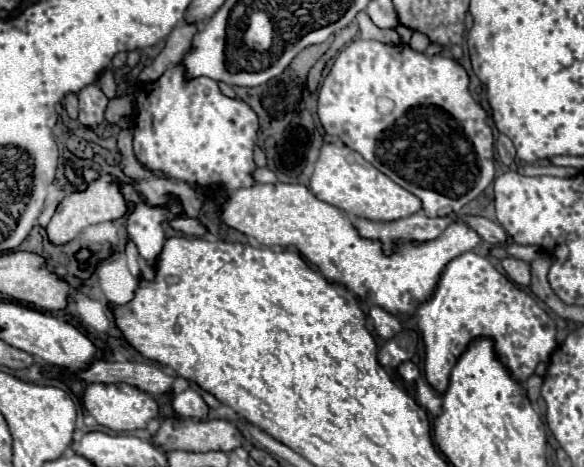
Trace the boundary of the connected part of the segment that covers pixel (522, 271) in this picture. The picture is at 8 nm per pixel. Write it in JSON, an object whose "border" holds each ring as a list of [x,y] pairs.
{"border":[[[505,258],[505,260],[501,260],[501,266],[505,268],[507,276],[509,276],[513,282],[517,282],[517,284],[521,284],[521,286],[527,286],[527,284],[529,284],[529,280],[531,280],[531,270],[529,270],[529,264],[527,264],[527,262],[517,260],[517,258]]]}

